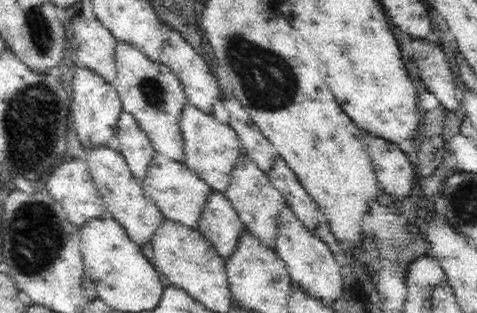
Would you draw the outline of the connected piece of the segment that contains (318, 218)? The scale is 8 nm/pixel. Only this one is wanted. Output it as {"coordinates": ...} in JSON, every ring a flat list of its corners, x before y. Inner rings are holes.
{"coordinates":[[279,157,279,161,275,163,268,175,272,186,284,199,285,206,294,212,304,229,315,235,318,225,324,223,323,216,310,200,310,196,299,185,298,179,288,168,287,163]]}

